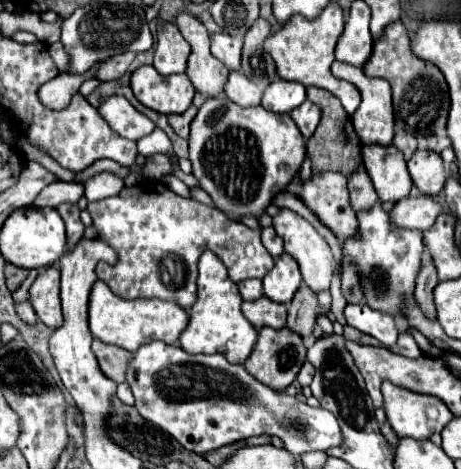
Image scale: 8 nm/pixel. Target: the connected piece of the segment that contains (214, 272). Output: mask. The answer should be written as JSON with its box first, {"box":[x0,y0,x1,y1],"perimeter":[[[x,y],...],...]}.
{"box":[179,251,257,363],"perimeter":[[[205,251],[199,259],[197,287],[197,303],[189,311],[191,321],[179,337],[179,345],[189,353],[221,353],[229,363],[245,363],[257,343],[257,329],[243,317],[243,297],[229,279],[227,267],[213,251]]]}

